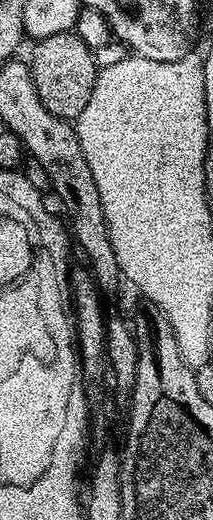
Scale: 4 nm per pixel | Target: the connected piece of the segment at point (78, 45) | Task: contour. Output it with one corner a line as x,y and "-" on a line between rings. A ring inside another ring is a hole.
71,31
60,35
48,35
48,39
34,41
34,54
28,57
32,83
36,83
36,95
40,95
40,103
52,111
52,115
63,121
73,122
88,107
88,99
92,99
92,87
100,72
94,61
94,50
90,49

